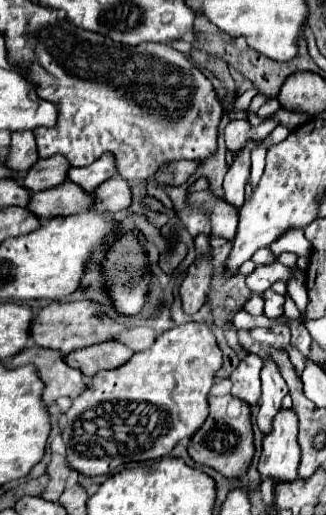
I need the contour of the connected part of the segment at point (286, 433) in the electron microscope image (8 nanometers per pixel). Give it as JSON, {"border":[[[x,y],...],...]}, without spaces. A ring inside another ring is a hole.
{"border":[[[279,409],[277,415],[273,417],[273,423],[271,423],[271,431],[265,435],[263,439],[263,453],[259,457],[259,473],[263,479],[267,477],[273,477],[275,481],[291,481],[291,479],[297,479],[297,467],[299,467],[299,461],[301,461],[301,447],[297,443],[297,435],[299,435],[299,419],[295,415],[295,409]]]}

